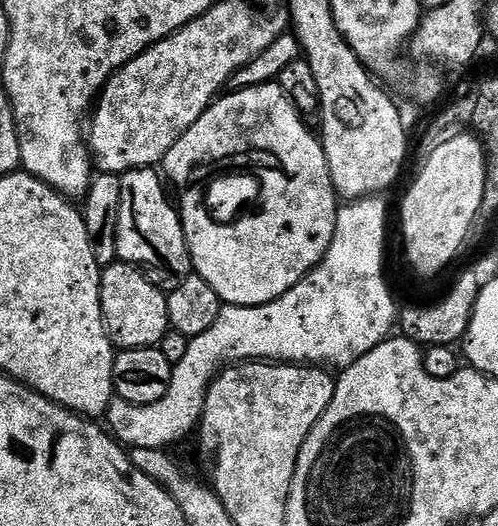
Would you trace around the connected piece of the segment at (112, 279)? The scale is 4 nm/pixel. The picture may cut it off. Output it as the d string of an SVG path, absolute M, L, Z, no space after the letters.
M115 261L103 270L100 301L102 319L111 343L118 349L158 347L166 331L171 330L166 301L167 292L157 282L145 279L143 272L132 263Z

